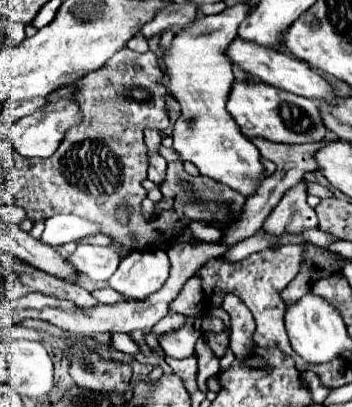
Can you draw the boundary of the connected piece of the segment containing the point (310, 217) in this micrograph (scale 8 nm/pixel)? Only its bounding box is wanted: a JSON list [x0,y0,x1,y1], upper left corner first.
[263,184,319,236]

